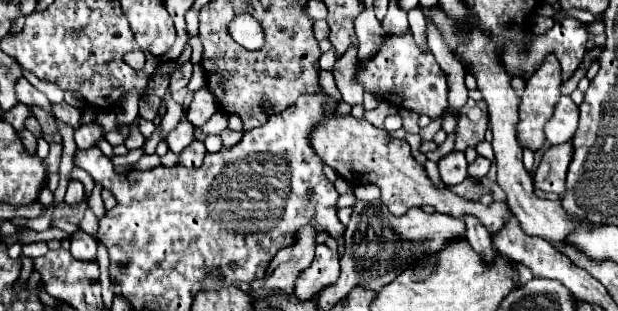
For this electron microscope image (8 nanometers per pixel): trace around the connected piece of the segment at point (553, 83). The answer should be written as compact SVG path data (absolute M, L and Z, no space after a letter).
M551 53L545 57L545 61L541 63L541 67L529 77L525 93L521 97L521 105L519 105L519 125L517 125L517 135L523 147L529 147L533 151L539 151L543 147L545 135L543 135L543 127L545 123L551 119L553 115L553 107L557 105L557 99L561 97L561 65L557 61L557 57Z

